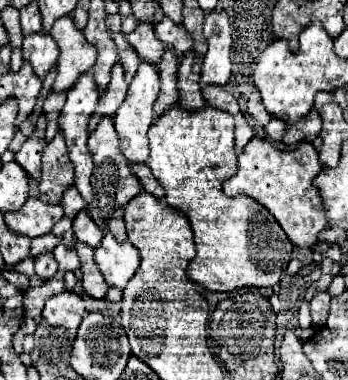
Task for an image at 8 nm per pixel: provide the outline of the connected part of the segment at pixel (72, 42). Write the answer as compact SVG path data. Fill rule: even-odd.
M62 16L54 22L50 36L58 42L60 58L58 58L58 76L54 82L54 90L68 90L82 72L88 72L96 62L96 48L84 38L84 32L76 28L74 18Z

